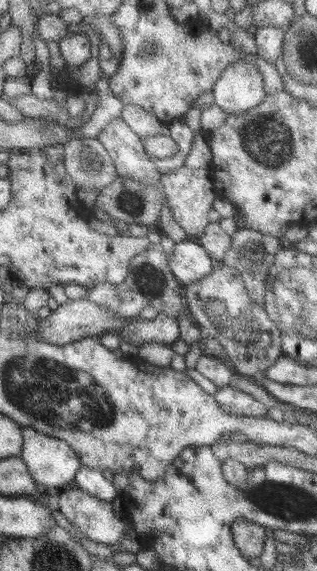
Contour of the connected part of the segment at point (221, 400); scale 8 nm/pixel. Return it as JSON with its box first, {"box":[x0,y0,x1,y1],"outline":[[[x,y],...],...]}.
{"box":[214,386,269,418],"outline":[[[228,386],[217,390],[214,401],[230,415],[267,418],[269,414],[268,408],[262,402],[242,390]]]}

